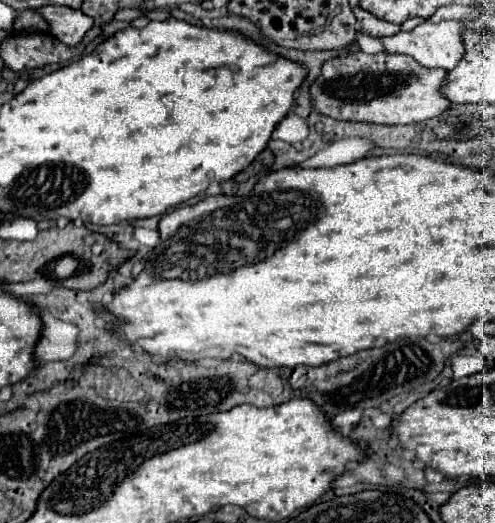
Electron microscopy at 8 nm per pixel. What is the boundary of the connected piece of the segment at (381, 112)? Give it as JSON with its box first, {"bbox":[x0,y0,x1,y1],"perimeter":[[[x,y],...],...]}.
{"bbox":[310,52,452,124],"perimeter":[[[354,52],[348,56],[342,56],[338,60],[330,60],[324,64],[320,78],[310,86],[314,108],[320,114],[326,114],[336,120],[356,120],[356,122],[374,122],[374,124],[418,124],[424,120],[430,120],[434,116],[444,114],[452,108],[452,102],[442,96],[442,84],[446,78],[446,70],[426,68],[420,66],[412,56],[404,54],[376,54],[368,56],[364,52]]]}

